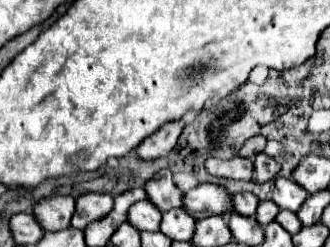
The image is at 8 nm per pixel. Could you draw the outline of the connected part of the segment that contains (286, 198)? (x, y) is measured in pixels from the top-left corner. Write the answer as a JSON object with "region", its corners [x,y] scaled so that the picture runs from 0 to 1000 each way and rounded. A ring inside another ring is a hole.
{"region":[[[836,717],[836,733],[830,733],[830,773],[824,773],[824,814],[830,814],[848,846],[873,846],[873,854],[897,862],[897,854],[909,846],[909,830],[921,822],[927,798],[933,798],[933,781],[927,781],[909,749],[891,749],[885,725]]]}

